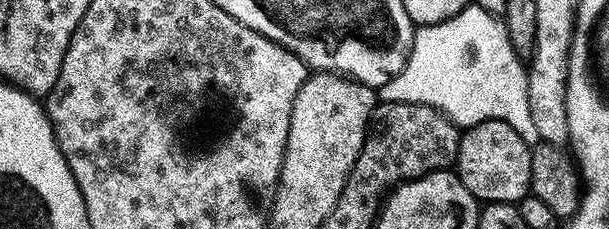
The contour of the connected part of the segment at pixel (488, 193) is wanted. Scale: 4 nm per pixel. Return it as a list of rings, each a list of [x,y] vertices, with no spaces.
[[[485,120],[476,126],[465,129],[458,137],[458,159],[456,161],[456,174],[460,178],[460,182],[464,182],[467,190],[474,195],[474,199],[479,202],[489,202],[491,204],[512,204],[517,205],[530,192],[530,179],[532,178],[532,154],[530,153],[531,145],[524,142],[524,138],[520,138],[520,134],[516,134],[516,130],[512,130],[512,126],[508,126],[508,122],[500,122],[499,120]]]

